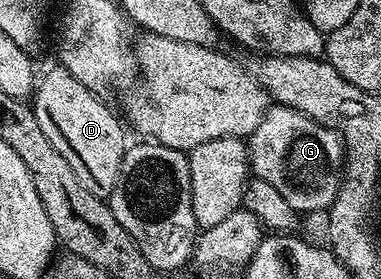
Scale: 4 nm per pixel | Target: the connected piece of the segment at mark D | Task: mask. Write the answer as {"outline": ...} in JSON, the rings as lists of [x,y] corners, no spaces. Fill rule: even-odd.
{"outline":[[[53,65],[35,84],[30,106],[37,115],[39,128],[46,133],[47,140],[62,153],[62,158],[74,169],[78,181],[101,197],[112,194],[122,169],[122,157],[126,150],[124,143],[125,124],[116,120],[116,115],[78,77],[74,77],[59,65]]]}

